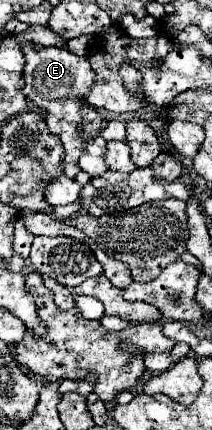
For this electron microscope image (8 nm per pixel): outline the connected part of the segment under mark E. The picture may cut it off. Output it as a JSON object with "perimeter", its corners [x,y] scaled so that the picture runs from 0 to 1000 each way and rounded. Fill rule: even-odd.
{"perimeter":[[[113,100],[113,128],[123,128],[113,216],[132,235],[151,235],[179,253],[217,258],[208,277],[236,309],[274,314],[311,347],[302,402],[311,412],[349,416],[377,402],[368,370],[387,360],[387,342],[415,333],[415,323],[443,323],[443,314],[472,314],[472,300],[500,295],[509,286],[509,277],[491,277],[491,267],[462,253],[425,249],[396,226],[396,216],[425,212],[425,202],[443,198],[443,160],[425,156],[425,142],[406,133],[368,133],[340,119],[274,114],[274,109],[198,109],[198,105]],[[368,291],[396,291],[377,309],[358,305]]]}

